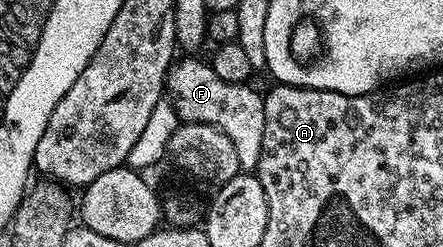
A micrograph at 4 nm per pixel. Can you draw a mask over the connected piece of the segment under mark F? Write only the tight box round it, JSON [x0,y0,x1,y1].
[167,56,264,171]

